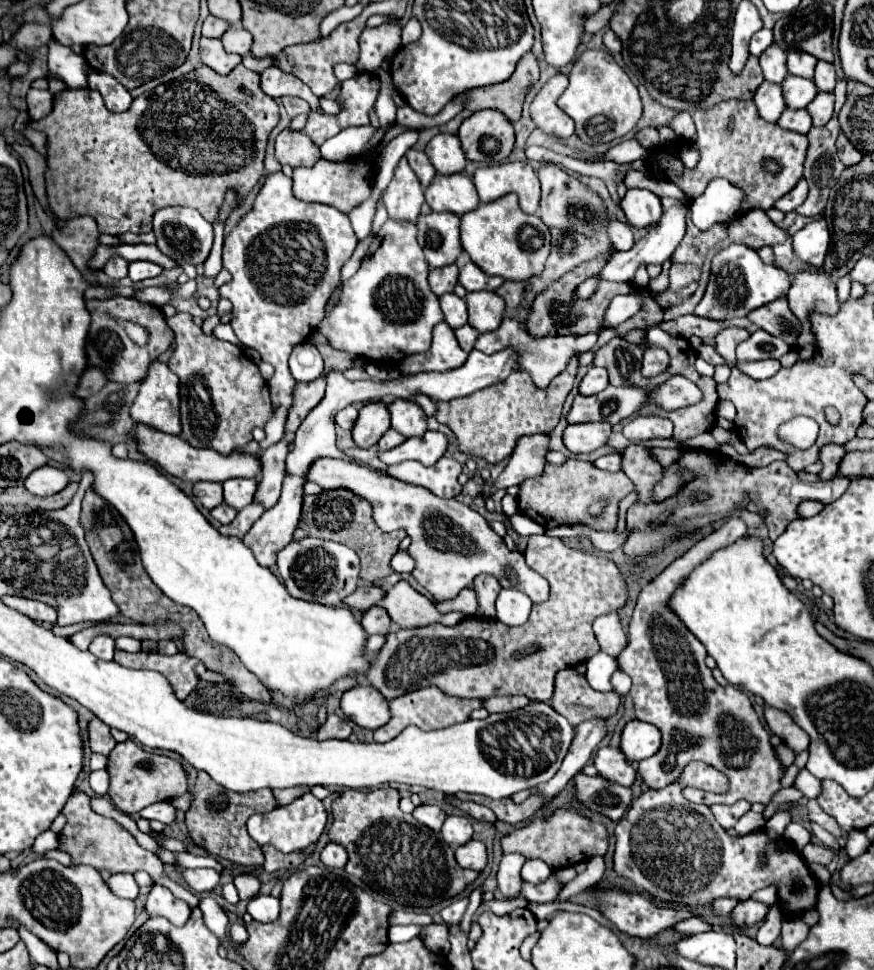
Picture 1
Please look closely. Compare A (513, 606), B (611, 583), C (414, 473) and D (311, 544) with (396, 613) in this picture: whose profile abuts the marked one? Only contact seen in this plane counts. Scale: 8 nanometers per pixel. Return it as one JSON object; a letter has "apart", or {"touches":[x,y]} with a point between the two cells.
{"A":"apart","B":{"touches":[430,623]},"C":"apart","D":"apart"}

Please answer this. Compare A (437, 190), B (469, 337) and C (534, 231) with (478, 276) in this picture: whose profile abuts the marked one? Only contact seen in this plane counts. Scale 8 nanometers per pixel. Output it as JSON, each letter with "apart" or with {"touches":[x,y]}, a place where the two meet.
{"A":"apart","B":"apart","C":{"touches":[485,272]}}

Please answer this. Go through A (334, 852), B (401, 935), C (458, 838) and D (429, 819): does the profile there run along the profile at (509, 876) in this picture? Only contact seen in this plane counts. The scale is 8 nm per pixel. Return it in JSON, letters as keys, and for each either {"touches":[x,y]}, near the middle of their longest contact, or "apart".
{"A":"apart","B":"apart","C":"apart","D":"apart"}

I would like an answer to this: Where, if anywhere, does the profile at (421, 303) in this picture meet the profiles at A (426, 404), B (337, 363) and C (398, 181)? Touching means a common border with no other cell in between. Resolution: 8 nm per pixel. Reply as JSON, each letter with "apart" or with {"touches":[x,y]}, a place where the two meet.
{"A":"apart","B":{"touches":[341,350]},"C":{"touches":[401,221]}}

